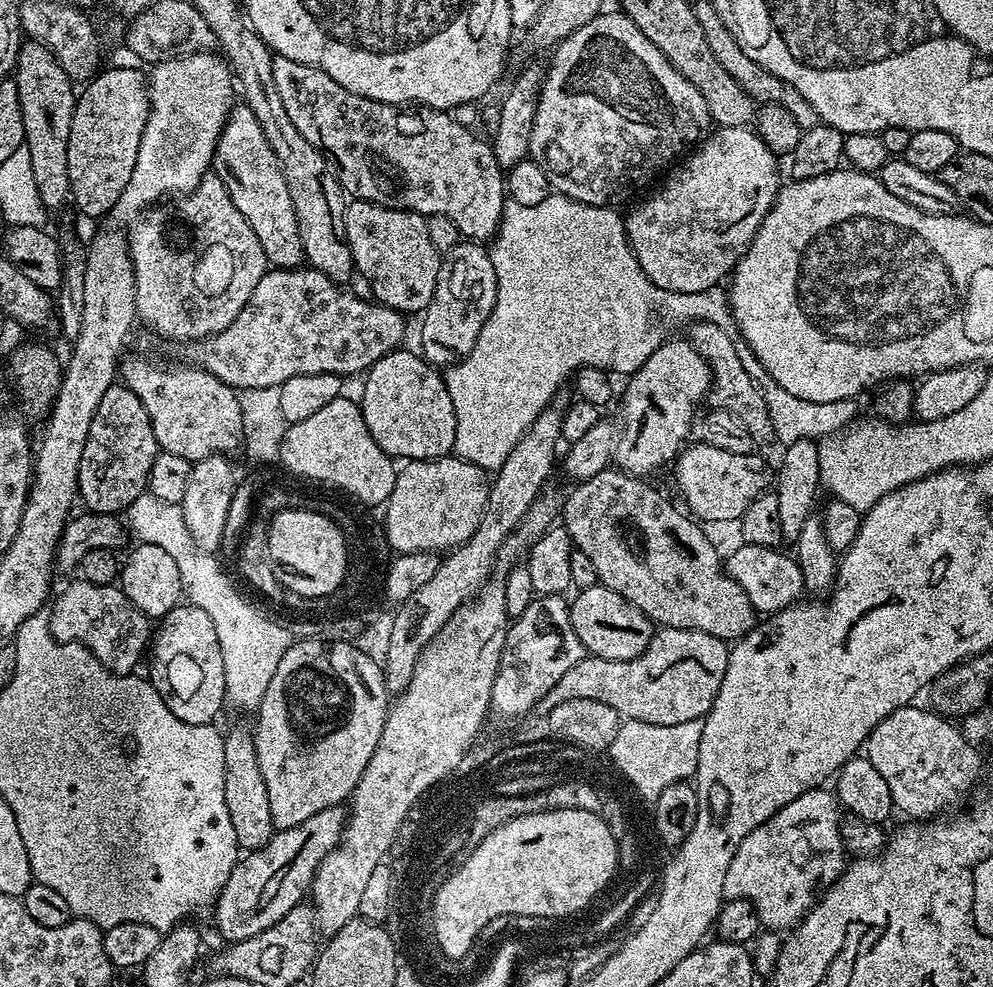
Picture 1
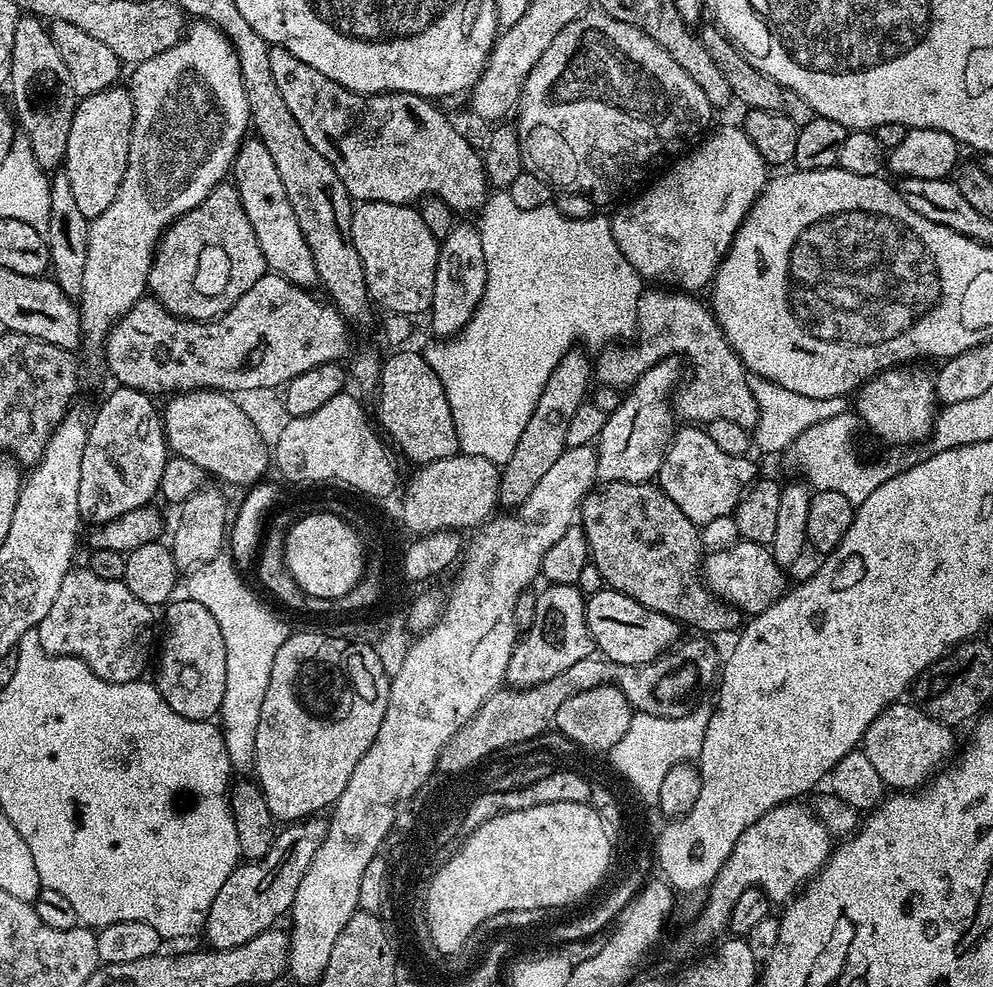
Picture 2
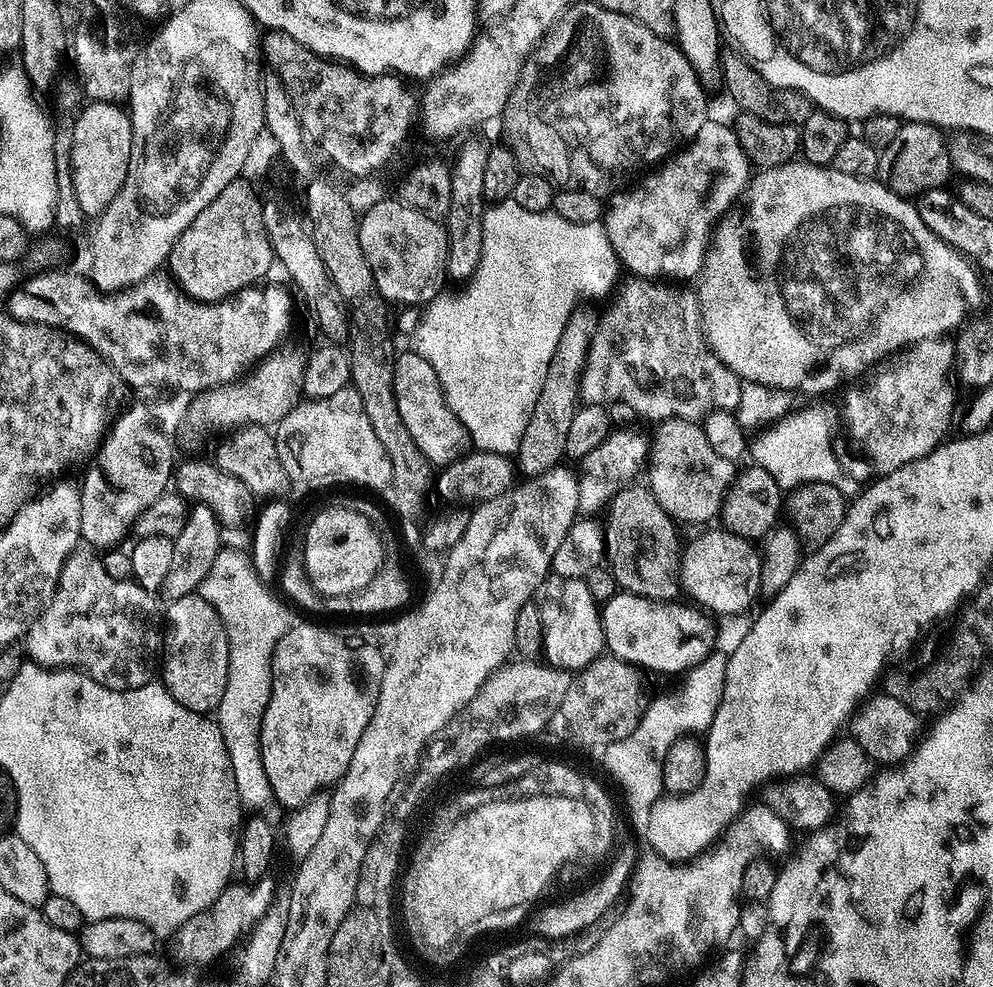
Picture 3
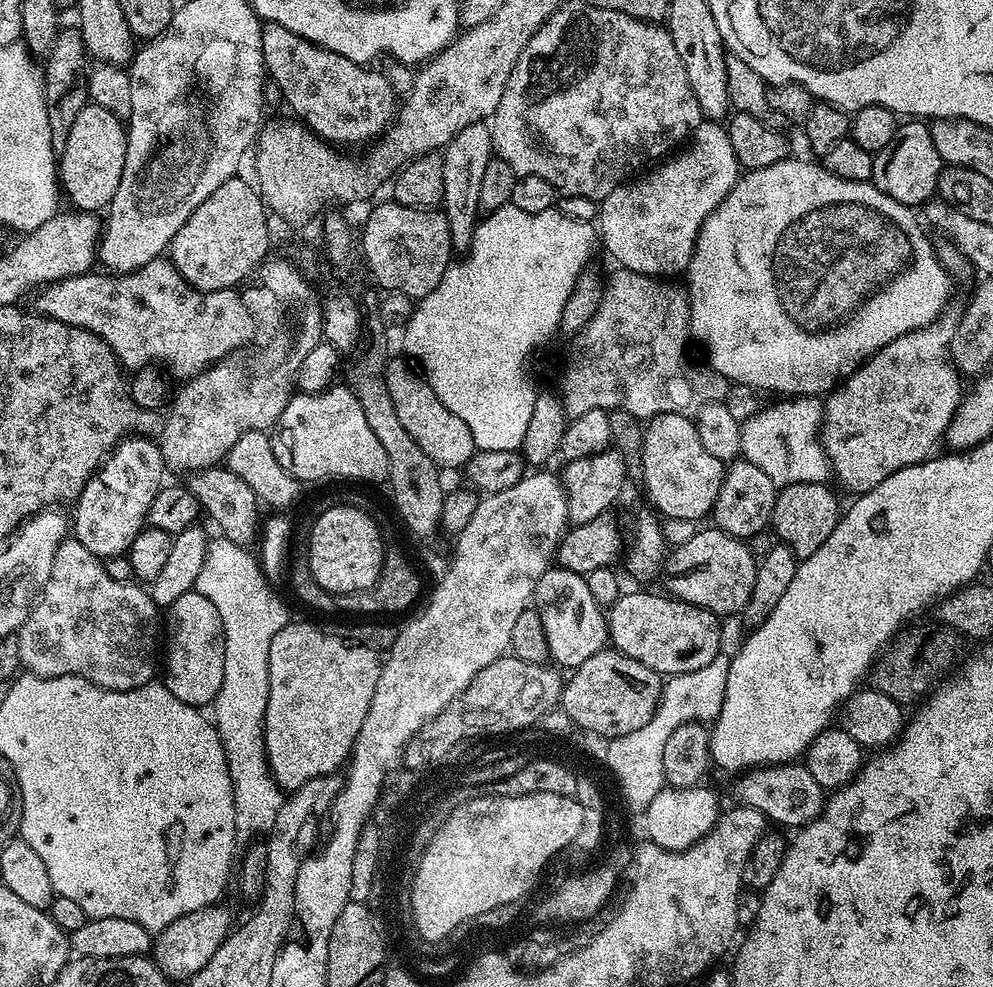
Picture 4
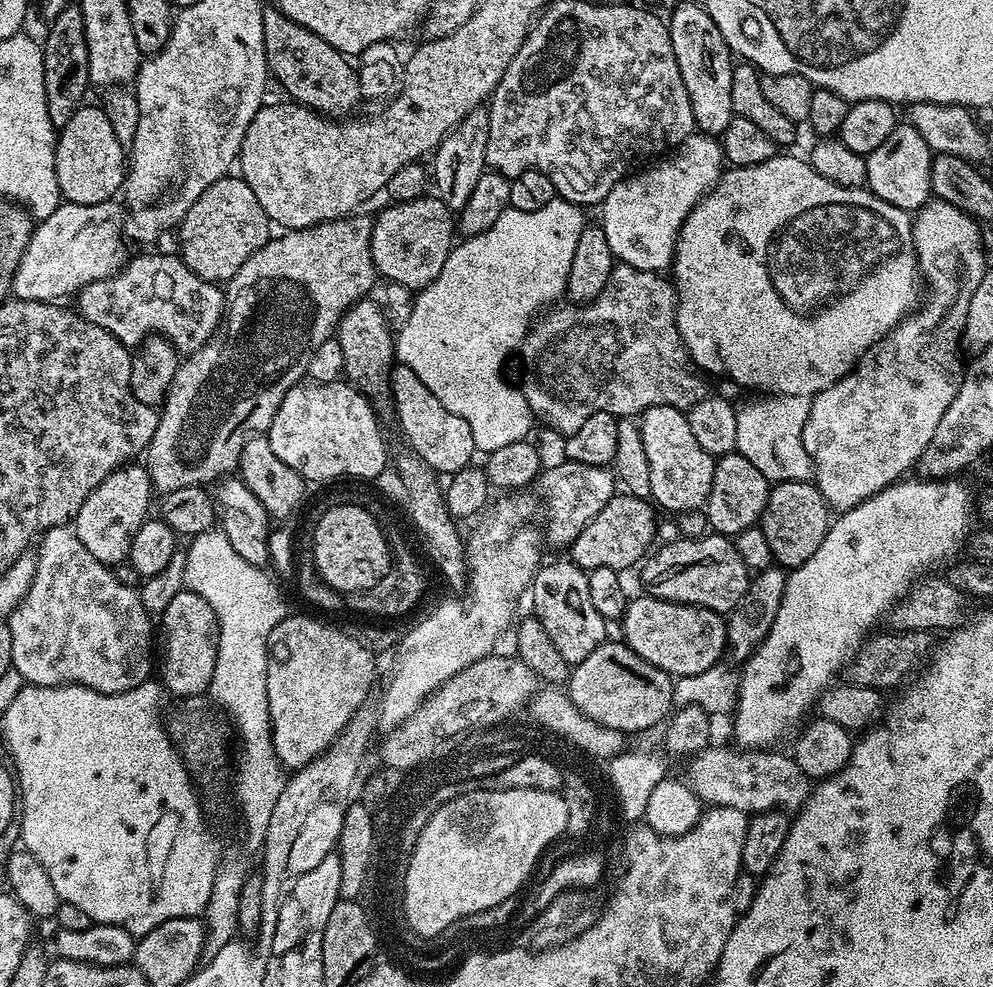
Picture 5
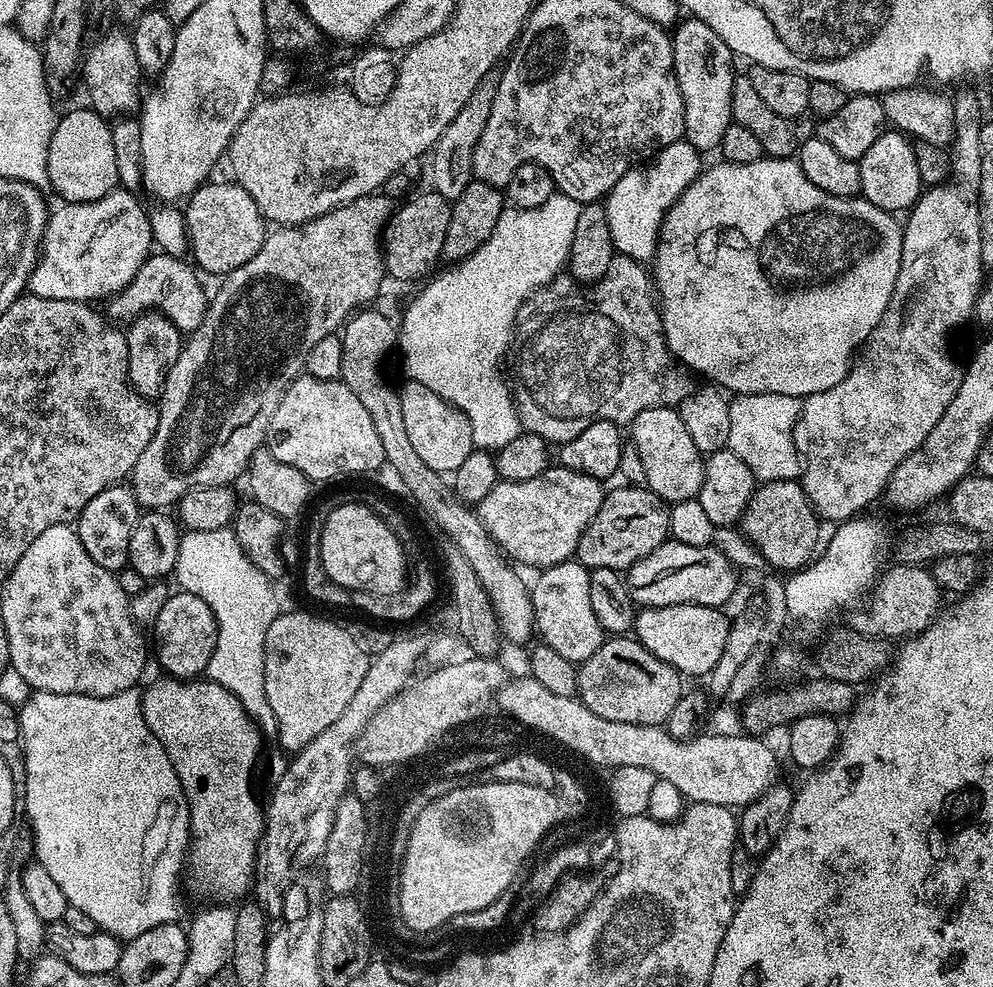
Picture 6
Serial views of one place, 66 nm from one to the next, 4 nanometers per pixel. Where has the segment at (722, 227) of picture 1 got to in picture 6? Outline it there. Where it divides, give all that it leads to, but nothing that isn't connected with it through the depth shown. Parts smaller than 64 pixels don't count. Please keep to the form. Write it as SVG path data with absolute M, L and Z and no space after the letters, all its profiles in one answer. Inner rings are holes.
M681 138L664 145L647 162L641 162L622 174L604 200L612 244L619 255L641 262L651 261L655 257L664 215L672 203L680 199L686 186L690 186L690 182L700 175L700 159L702 156L698 149Z

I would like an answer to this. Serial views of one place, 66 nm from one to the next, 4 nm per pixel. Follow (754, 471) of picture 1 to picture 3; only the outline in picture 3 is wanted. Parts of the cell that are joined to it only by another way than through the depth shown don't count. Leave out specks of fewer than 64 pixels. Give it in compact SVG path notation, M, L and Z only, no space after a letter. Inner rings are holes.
M662 420L655 425L656 433L650 436L650 447L646 461L648 472L647 487L651 488L658 506L666 510L673 520L684 524L704 524L707 520L716 520L720 515L720 507L724 504L724 495L736 478L737 465L733 461L719 456L706 442L703 427L694 420Z

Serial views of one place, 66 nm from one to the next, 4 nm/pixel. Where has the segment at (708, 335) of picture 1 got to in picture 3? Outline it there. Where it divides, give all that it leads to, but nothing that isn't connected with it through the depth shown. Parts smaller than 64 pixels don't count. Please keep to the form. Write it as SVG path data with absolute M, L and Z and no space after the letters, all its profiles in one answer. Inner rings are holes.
M626 280L615 293L616 302L605 312L600 325L595 325L584 372L580 376L580 400L586 404L605 406L629 404L638 415L645 416L651 422L700 422L712 412L735 412L741 397L741 379L714 355L708 345L704 329L700 326L700 303L696 300L695 291L683 292L680 289L683 287L656 280Z

